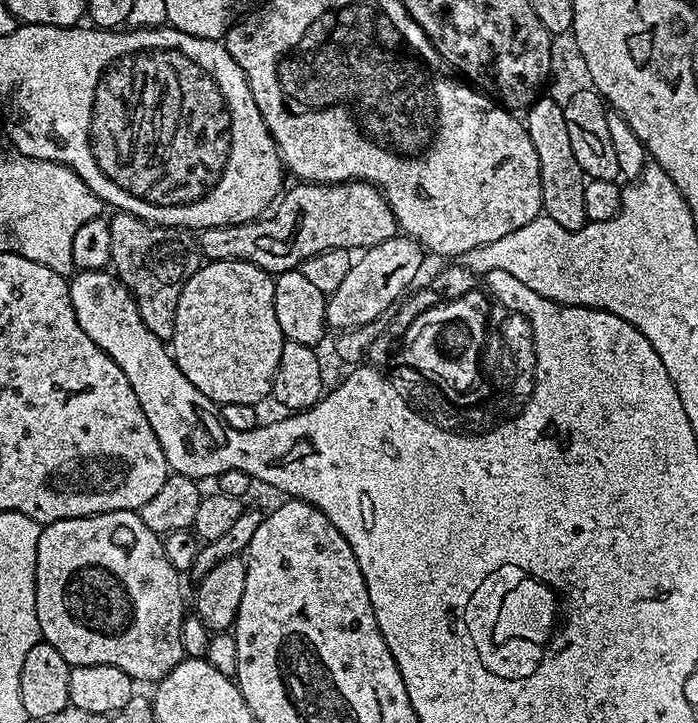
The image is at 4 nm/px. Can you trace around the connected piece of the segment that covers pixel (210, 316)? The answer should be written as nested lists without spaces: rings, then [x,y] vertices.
[[[233,260],[205,263],[186,282],[178,298],[170,351],[184,378],[213,405],[234,402],[254,405],[272,394],[274,374],[278,370],[278,358],[282,358],[285,341],[282,326],[278,326],[278,314],[274,314],[275,285],[273,273],[250,262]]]

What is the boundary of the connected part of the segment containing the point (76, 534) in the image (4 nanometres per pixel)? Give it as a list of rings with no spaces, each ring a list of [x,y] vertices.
[[[118,510],[117,512],[103,512],[97,516],[75,516],[69,520],[59,520],[53,524],[45,524],[40,529],[38,538],[38,558],[36,559],[36,613],[38,614],[38,626],[40,635],[70,666],[81,664],[101,664],[102,666],[118,666],[133,681],[152,680],[159,682],[163,676],[170,674],[174,666],[178,666],[185,659],[182,646],[182,626],[186,609],[184,609],[184,592],[180,589],[181,573],[170,566],[170,562],[164,553],[164,541],[146,522],[142,522],[139,511]]]

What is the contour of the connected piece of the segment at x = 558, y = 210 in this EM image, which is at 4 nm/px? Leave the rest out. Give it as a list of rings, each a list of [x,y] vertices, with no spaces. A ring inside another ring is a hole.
[[[548,94],[541,95],[531,108],[527,109],[526,127],[530,142],[538,153],[538,170],[542,182],[542,212],[551,218],[562,230],[577,232],[589,223],[586,218],[584,185],[586,177],[578,158],[574,158],[574,149],[570,147],[570,134],[566,130],[564,105],[551,99]]]

